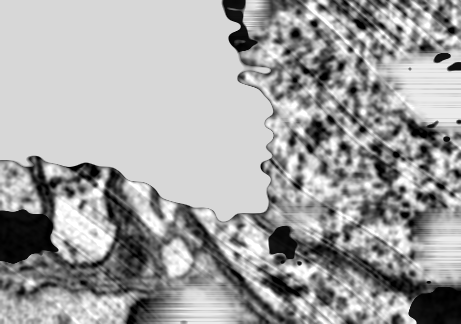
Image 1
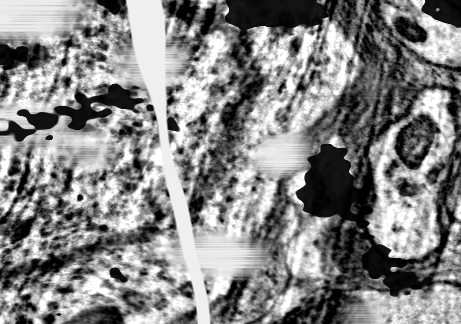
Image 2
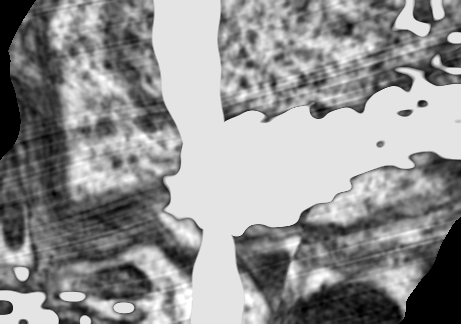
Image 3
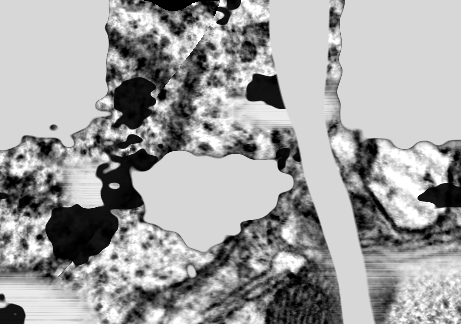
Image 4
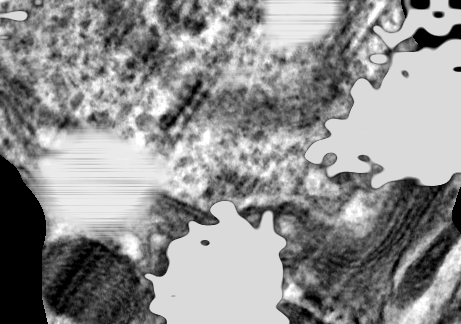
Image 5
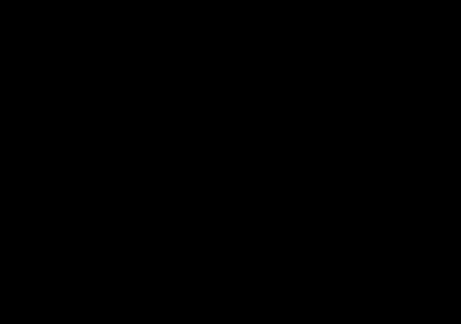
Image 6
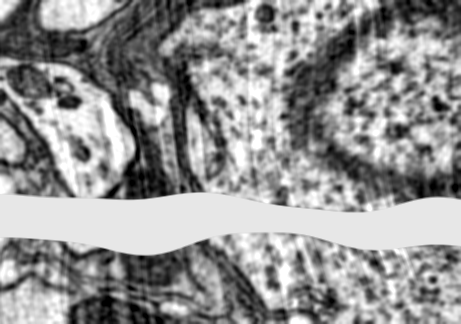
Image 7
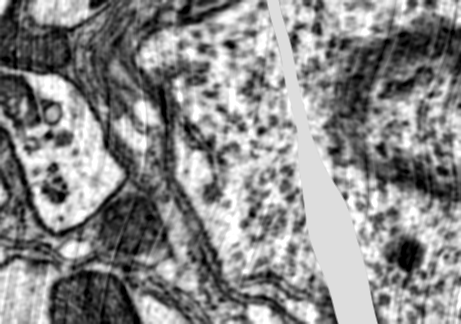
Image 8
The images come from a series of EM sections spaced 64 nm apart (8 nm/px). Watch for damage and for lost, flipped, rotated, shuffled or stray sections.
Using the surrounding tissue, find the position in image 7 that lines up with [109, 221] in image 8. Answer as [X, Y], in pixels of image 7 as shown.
[135, 191]

